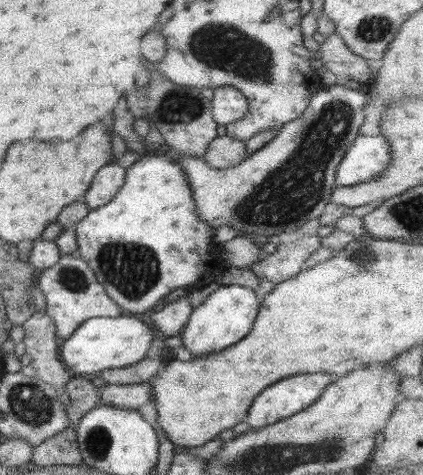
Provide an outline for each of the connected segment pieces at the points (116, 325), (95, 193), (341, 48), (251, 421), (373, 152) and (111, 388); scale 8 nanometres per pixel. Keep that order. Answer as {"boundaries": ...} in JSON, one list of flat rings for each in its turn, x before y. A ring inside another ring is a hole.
{"boundaries":[[[97,316,85,320,71,338,60,343,60,356,72,374,96,375,108,368,122,368,128,364,136,364,150,356,150,348,154,340,154,330,142,320,119,317]],[[108,163,98,169,90,188,83,194,82,200,89,210,100,208,114,199,125,182,126,169,118,163]],[[336,33,328,35,326,41,320,43,315,57,323,62,323,68,337,77,338,85,345,85,348,80,369,82,371,71,368,60,356,56]],[[324,372,300,373,292,375,266,387,250,405,245,421,252,430,274,424,282,419,288,418,298,411,302,411,314,403,326,386,332,382,332,376]],[[358,136,336,167,337,186,368,182,384,172,392,161,392,152,382,136]],[[149,383,144,384,106,384,98,389,101,404,108,404,114,408,136,410,142,404,154,400]]]}

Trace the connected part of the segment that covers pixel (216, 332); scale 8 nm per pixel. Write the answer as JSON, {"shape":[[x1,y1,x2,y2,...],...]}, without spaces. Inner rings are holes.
{"shape":[[217,286,204,302,190,313,182,331,183,345,196,355,221,352,224,348,238,343,252,330,259,312,262,294,242,286]]}

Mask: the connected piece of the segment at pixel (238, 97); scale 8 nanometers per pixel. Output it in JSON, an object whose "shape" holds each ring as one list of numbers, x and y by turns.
{"shape":[[222,86,213,90,213,119,222,125,234,124,248,112,247,98,232,86]]}

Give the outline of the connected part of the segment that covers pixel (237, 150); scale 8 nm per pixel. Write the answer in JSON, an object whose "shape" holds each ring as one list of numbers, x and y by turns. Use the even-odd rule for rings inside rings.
{"shape":[[218,135,210,142,202,158,212,168,224,169,240,164,248,156,245,141]]}

